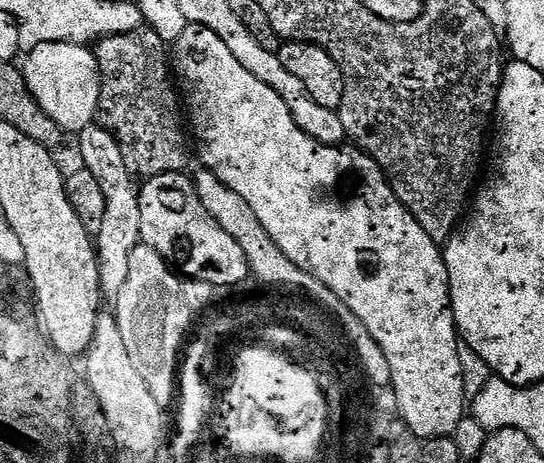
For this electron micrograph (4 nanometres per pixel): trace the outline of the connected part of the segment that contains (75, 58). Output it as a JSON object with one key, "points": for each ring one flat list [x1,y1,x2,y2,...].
{"points":[[39,42,32,47,29,63,23,66,26,82,35,100,65,132,80,132,98,121,97,109,101,106,101,78,103,67,96,53,88,45,76,42]]}

